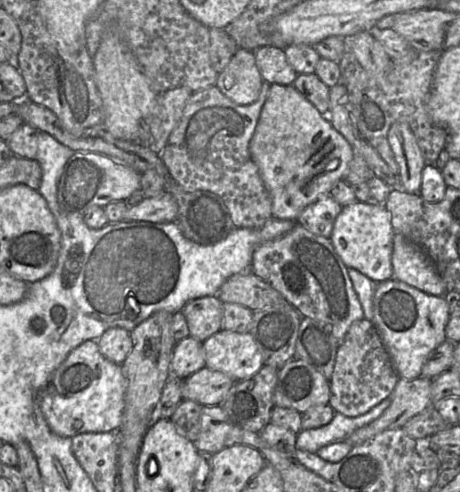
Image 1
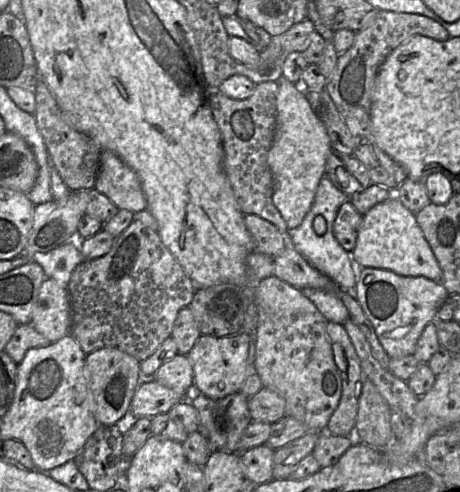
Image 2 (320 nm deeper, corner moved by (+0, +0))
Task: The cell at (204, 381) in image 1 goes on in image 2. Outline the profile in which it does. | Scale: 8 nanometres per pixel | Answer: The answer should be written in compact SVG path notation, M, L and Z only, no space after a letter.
M153 378L145 379L135 390L129 418L152 418L158 414L167 413L185 397L186 395L178 394Z

